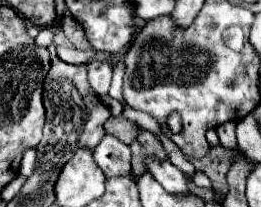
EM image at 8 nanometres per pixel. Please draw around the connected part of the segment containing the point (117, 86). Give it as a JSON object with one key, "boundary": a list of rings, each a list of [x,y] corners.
{"boundary":[[[119,63],[113,69],[113,83],[111,83],[111,89],[109,89],[109,97],[119,101],[121,105],[125,105],[125,99],[123,99],[123,63]]]}

